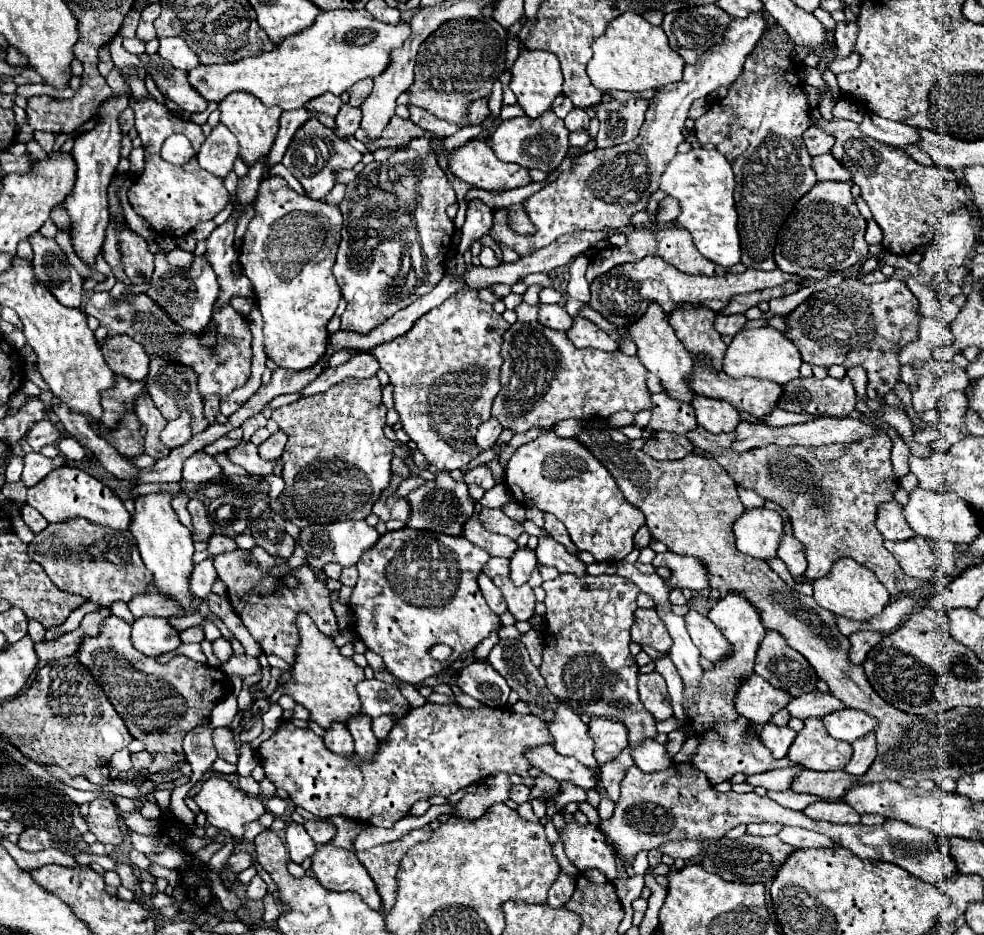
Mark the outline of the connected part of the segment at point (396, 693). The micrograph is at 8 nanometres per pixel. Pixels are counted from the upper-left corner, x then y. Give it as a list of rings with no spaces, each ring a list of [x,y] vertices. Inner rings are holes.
[[[374,678],[362,680],[356,690],[360,694],[362,708],[370,718],[386,714],[392,716],[394,722],[398,722],[410,710],[410,702],[402,696],[396,684],[386,684]]]

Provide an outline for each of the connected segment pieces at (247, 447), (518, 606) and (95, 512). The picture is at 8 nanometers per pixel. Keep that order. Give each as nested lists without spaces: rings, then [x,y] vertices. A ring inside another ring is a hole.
[[[248,442],[244,446],[236,446],[232,450],[226,450],[228,458],[234,462],[234,464],[240,464],[246,472],[250,474],[260,474],[260,476],[268,476],[268,474],[274,474],[274,466],[276,462],[270,462],[270,460],[262,460],[258,456],[258,448]]]
[[[494,578],[494,584],[502,590],[506,604],[508,604],[508,612],[516,618],[516,620],[530,620],[534,614],[534,592],[528,584],[524,586],[514,586],[510,578]]]
[[[60,466],[56,470],[52,470],[44,480],[40,480],[36,486],[28,488],[28,498],[26,502],[36,508],[46,520],[50,522],[62,522],[68,518],[88,518],[96,524],[104,524],[104,526],[112,526],[116,530],[124,530],[130,524],[130,514],[124,508],[122,500],[102,482],[98,482],[96,478],[92,478],[90,474],[82,472],[80,468],[74,466]]]

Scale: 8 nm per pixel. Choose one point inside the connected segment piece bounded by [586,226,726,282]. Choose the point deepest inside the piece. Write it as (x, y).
(673, 244)

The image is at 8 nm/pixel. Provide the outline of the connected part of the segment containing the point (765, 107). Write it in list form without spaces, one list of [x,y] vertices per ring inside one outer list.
[[[780,26],[772,28],[766,38],[748,54],[744,70],[728,88],[726,98],[712,104],[708,112],[696,120],[698,142],[712,142],[734,168],[734,200],[742,242],[740,260],[746,268],[754,270],[776,268],[776,228],[784,224],[786,212],[794,208],[796,200],[816,184],[816,174],[810,168],[812,156],[802,144],[802,132],[810,126],[810,108],[802,78],[786,52],[792,42]]]

